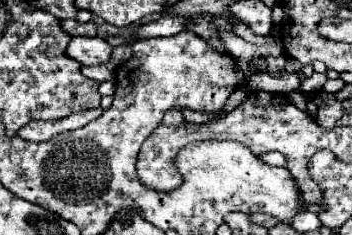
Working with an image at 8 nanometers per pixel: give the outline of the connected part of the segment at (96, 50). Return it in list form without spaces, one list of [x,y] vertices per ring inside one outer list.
[[[93,36],[93,38],[73,38],[67,48],[69,56],[73,56],[83,66],[95,66],[105,64],[111,58],[111,46],[107,40]]]

